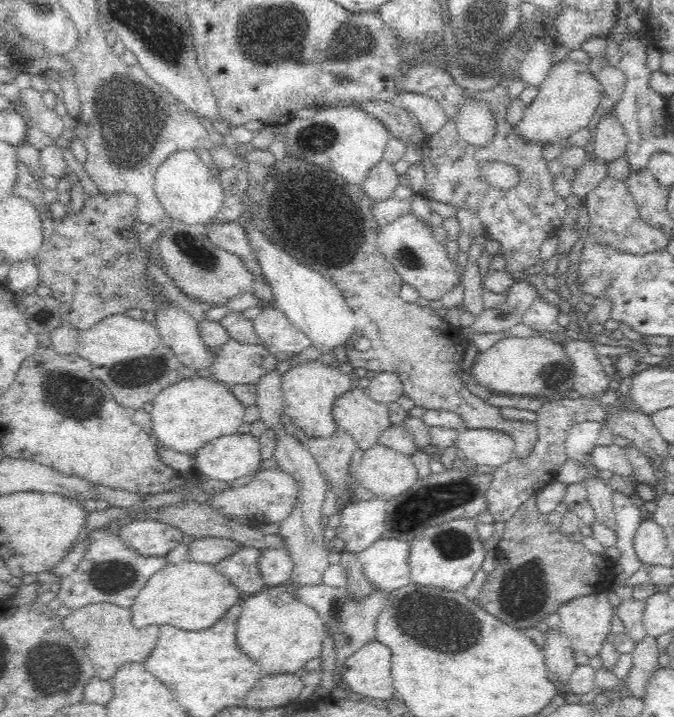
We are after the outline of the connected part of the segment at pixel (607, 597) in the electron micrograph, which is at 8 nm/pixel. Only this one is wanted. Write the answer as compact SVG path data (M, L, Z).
M604 591L573 598L557 610L560 618L559 628L571 638L572 650L581 659L599 656L599 651L610 634L614 601L610 591Z

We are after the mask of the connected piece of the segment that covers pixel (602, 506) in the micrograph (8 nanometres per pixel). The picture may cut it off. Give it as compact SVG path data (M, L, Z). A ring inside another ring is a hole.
M599 474L586 477L581 482L586 488L588 498L595 512L595 518L615 532L614 505L612 504L612 488L599 477Z

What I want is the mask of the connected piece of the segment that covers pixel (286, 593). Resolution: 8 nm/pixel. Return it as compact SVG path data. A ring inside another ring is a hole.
M292 582L266 587L241 600L242 612L238 617L236 642L238 649L260 666L261 676L293 674L306 667L307 662L321 656L322 640L326 634L316 609L296 596Z

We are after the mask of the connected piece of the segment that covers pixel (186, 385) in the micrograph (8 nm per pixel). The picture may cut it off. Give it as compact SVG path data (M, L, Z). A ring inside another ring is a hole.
M194 374L167 386L151 403L150 428L158 447L190 456L215 438L238 433L245 413L245 406L222 381Z

